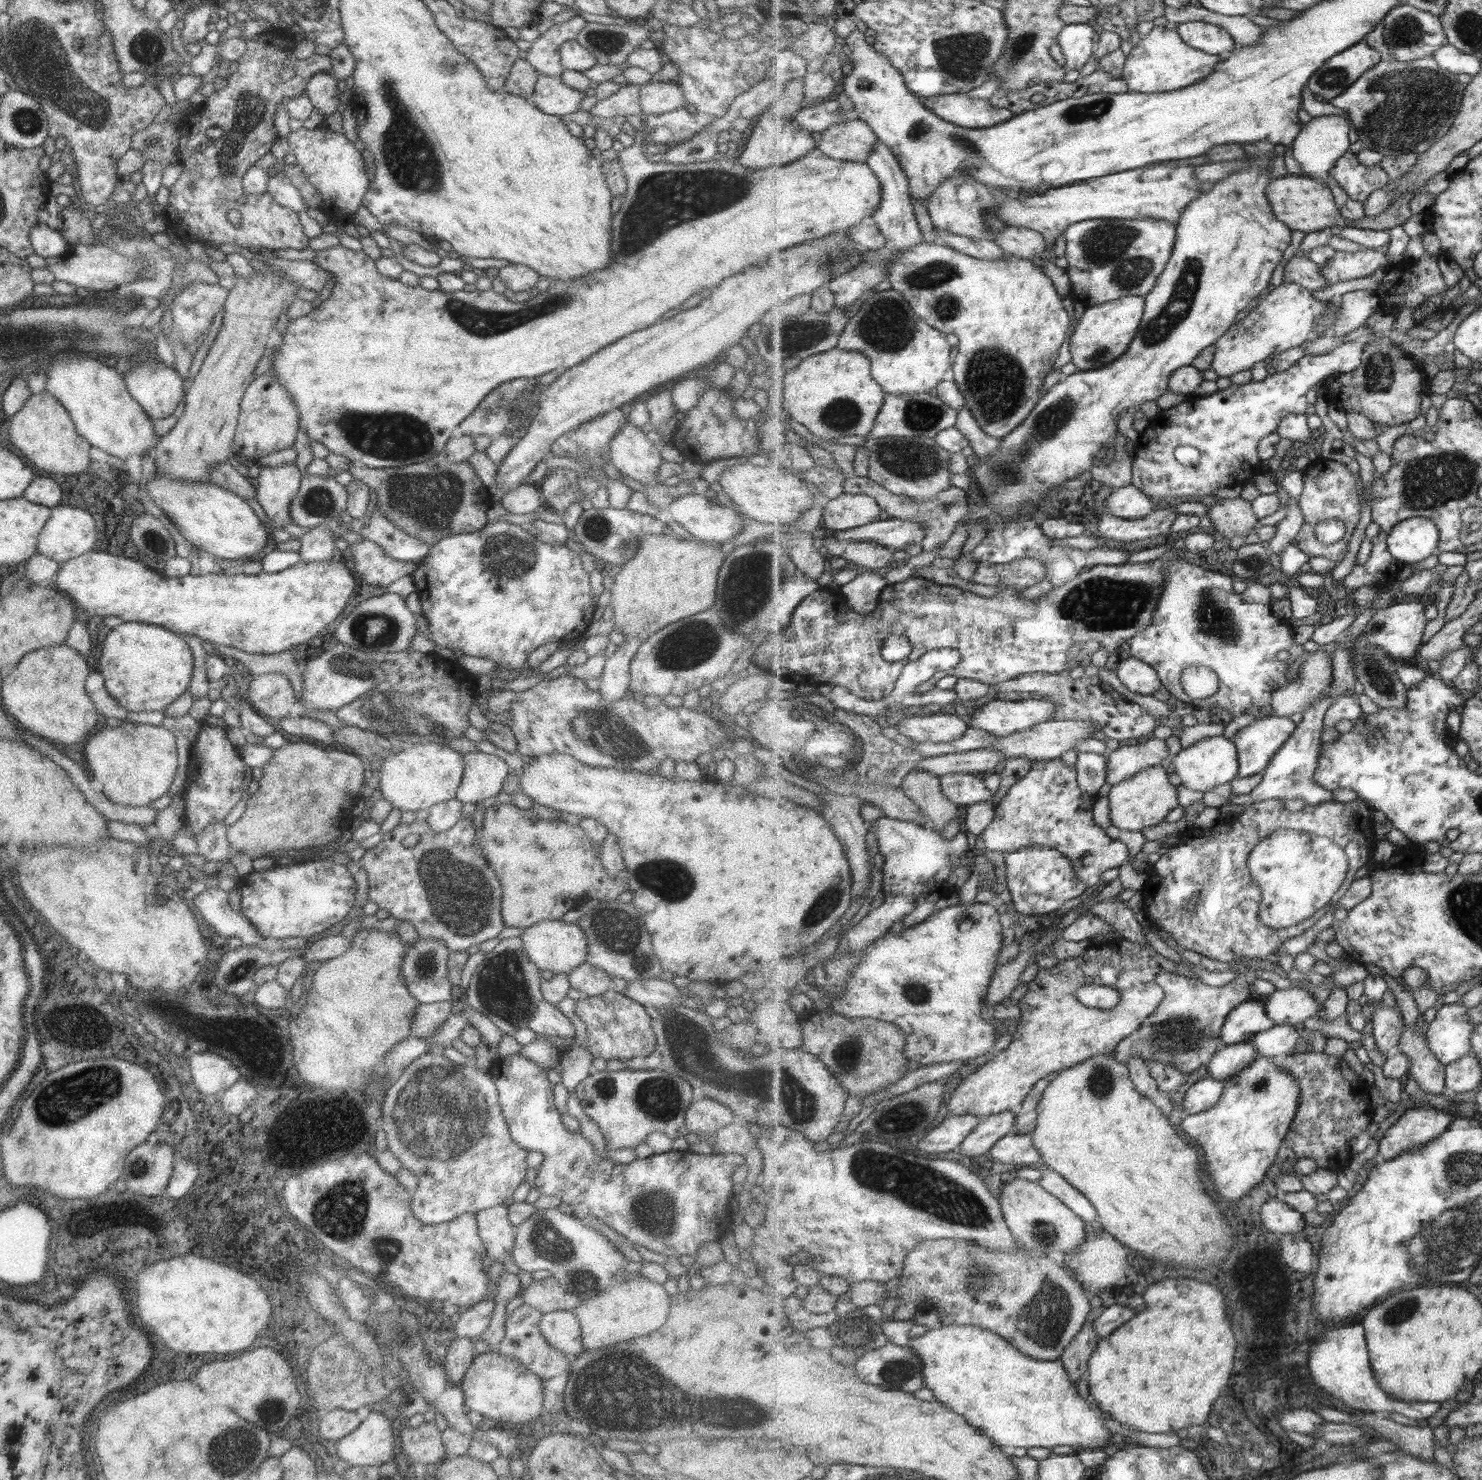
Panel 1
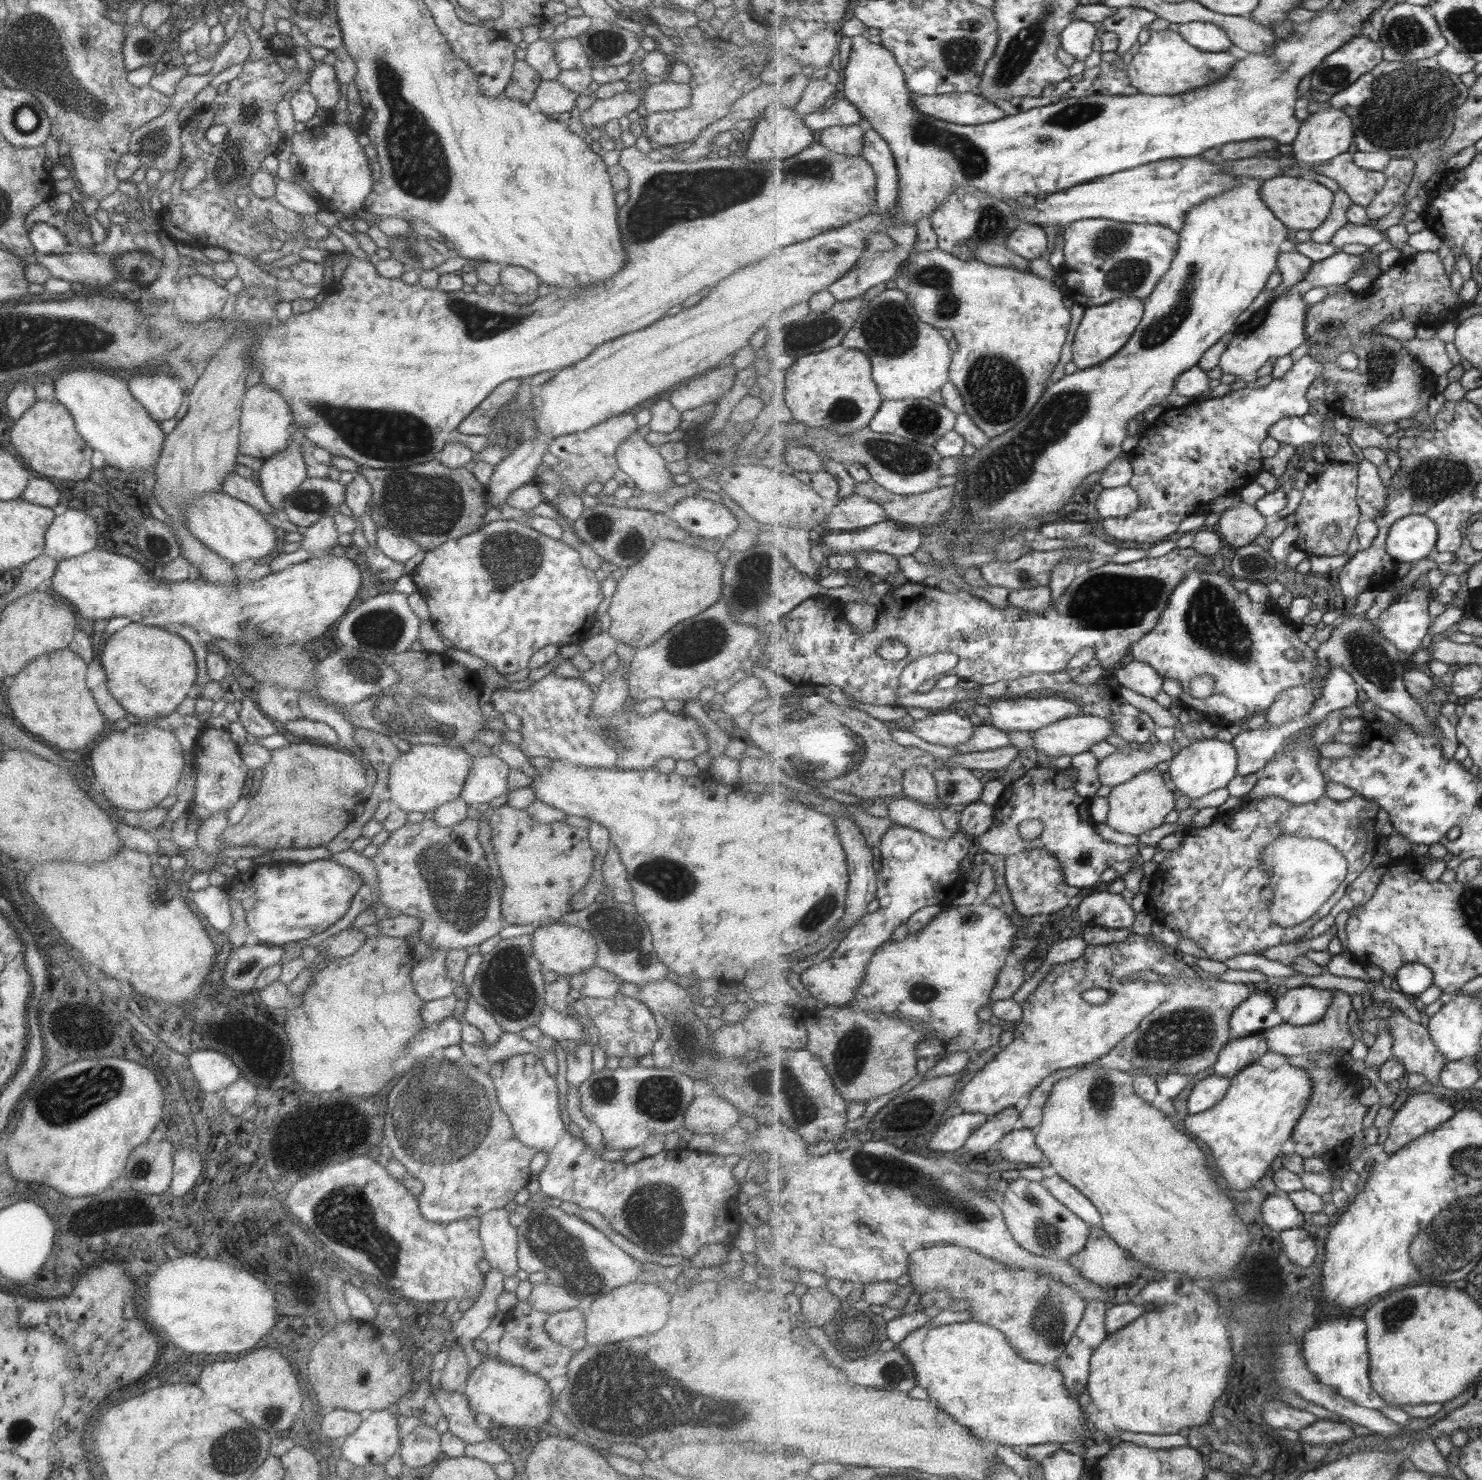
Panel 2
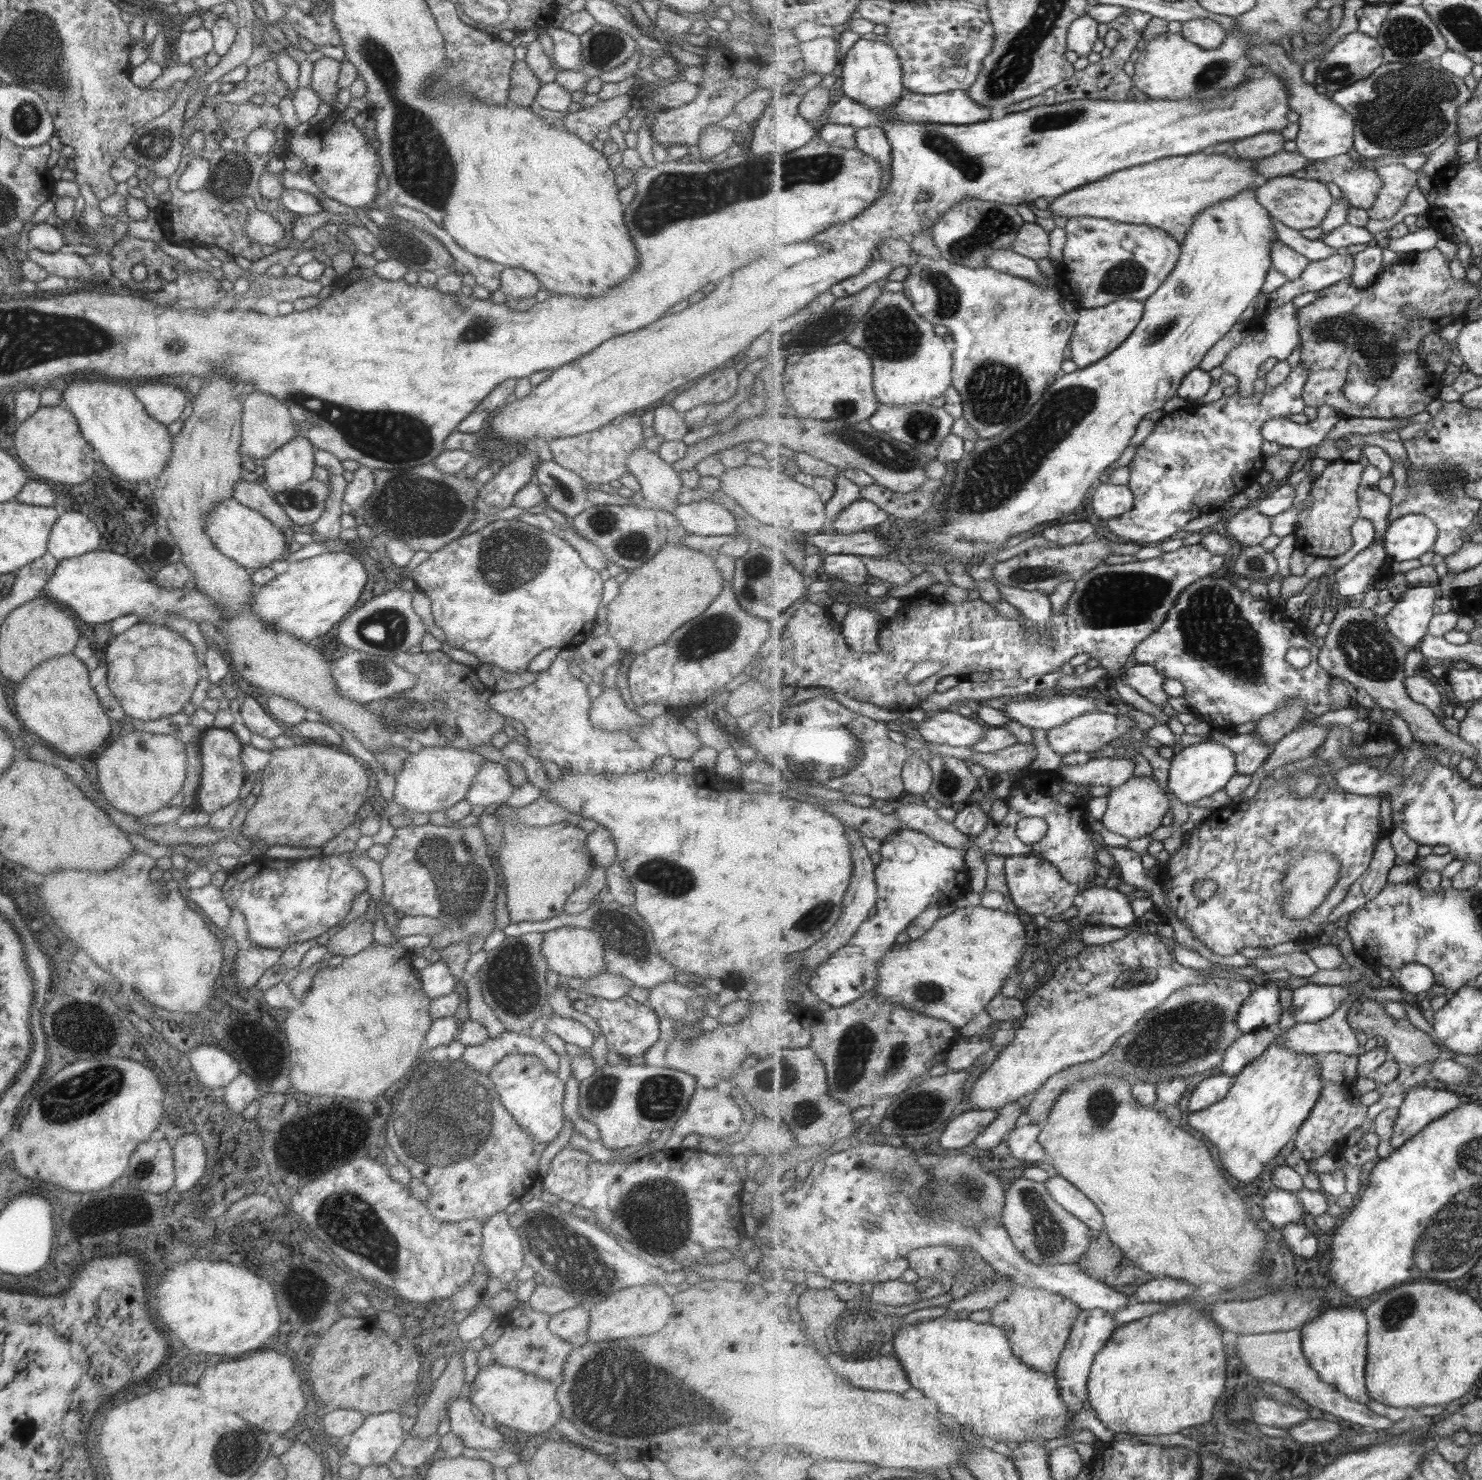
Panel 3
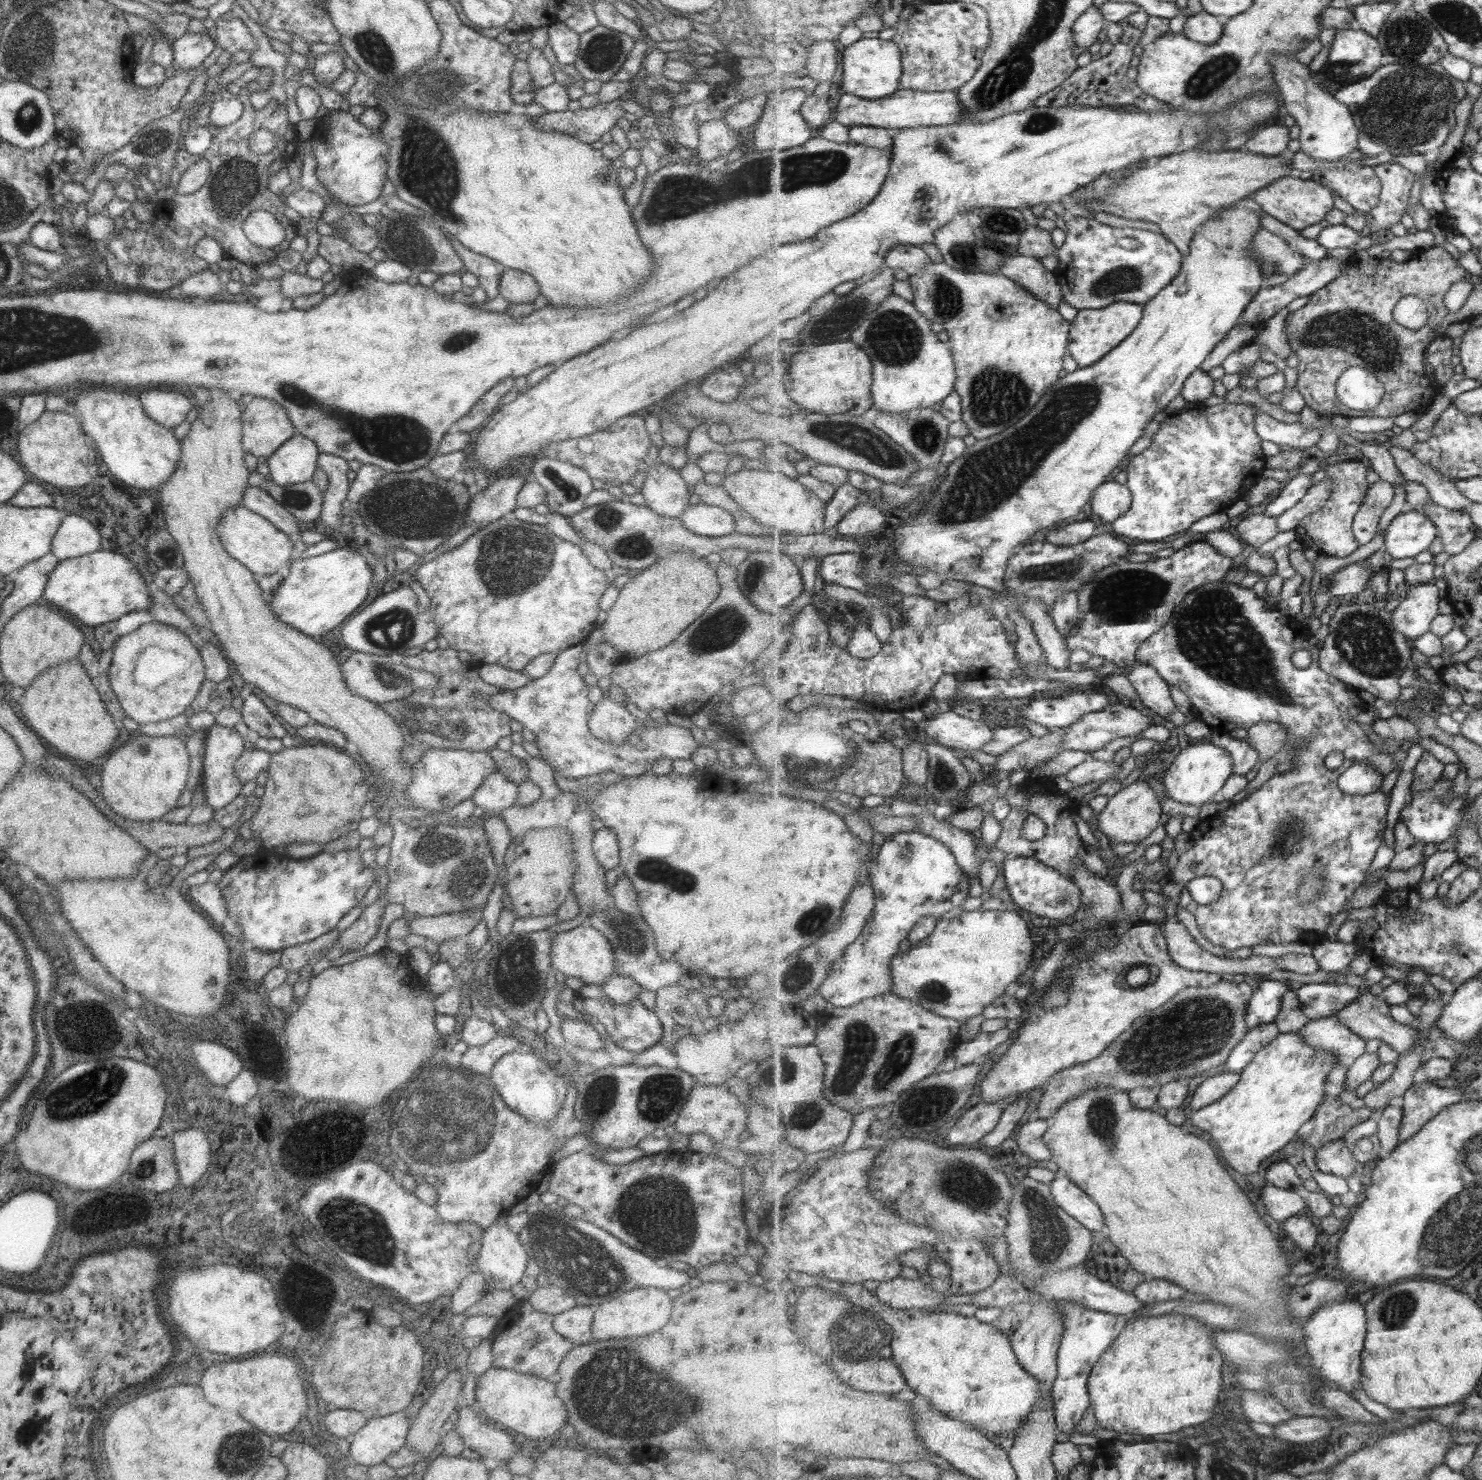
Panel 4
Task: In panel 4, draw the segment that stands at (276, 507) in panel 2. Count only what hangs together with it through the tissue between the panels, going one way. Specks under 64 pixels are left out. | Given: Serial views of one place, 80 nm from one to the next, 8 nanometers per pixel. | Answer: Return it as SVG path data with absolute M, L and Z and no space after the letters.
M294 434L280 448L277 448L266 458L269 474L267 480L273 486L289 486L310 481L312 475L316 472L317 457L319 452L311 440L303 436Z

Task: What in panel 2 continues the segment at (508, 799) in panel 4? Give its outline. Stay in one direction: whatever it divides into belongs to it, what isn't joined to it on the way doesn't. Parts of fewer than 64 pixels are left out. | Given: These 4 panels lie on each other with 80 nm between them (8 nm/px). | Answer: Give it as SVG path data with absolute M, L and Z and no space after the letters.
M495 754L472 757L459 798L468 806L476 807L505 794L509 791L506 783L508 769L507 764Z

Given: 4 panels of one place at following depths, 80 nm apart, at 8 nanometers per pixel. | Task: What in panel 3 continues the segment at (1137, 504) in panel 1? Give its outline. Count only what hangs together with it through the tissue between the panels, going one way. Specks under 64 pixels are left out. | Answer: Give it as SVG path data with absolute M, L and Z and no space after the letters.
M1099 484L1093 495L1092 505L1095 512L1108 522L1133 510L1134 495L1132 488L1128 485Z

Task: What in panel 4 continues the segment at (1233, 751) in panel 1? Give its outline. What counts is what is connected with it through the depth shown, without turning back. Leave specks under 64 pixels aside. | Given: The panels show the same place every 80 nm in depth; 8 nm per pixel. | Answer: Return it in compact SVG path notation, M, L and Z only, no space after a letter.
M1212 742L1195 743L1180 751L1164 772L1162 784L1166 794L1178 803L1203 805L1217 799L1221 789L1233 776L1233 757L1228 749Z

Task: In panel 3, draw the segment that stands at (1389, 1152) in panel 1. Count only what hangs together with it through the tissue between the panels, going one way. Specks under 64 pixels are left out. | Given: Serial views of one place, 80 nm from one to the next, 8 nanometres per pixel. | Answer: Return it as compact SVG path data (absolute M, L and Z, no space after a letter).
M1412 1084L1396 1118L1393 1148L1401 1148L1428 1124L1455 1110L1460 1104L1461 1098L1456 1092Z

